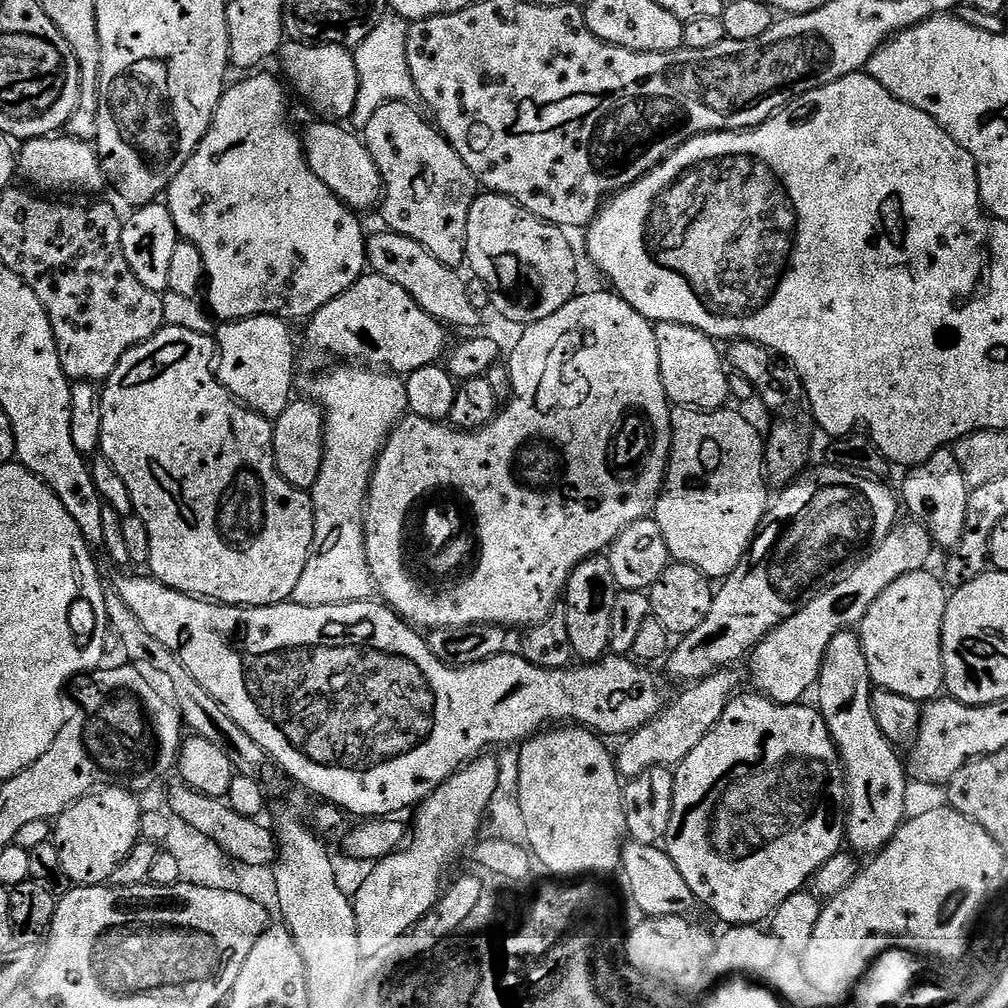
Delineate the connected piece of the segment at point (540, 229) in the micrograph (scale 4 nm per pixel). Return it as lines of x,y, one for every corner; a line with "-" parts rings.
495,194
477,195
474,206
470,206
470,222
466,230
467,267
472,267
471,275
486,282
492,292
492,308
500,311
512,324
527,326
558,314
566,302
577,295
576,252
568,241
569,233
556,224
547,224
538,219
530,210
505,196

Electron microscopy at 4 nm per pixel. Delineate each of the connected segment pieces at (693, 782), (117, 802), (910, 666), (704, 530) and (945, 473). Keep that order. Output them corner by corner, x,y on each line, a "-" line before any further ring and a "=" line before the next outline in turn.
748,690
745,696
733,695
729,700
722,718
686,754
684,761
674,768
674,802
670,810
670,826
666,830
662,847
668,857
678,866
678,874
686,878
686,886
696,895
701,905
705,904
724,926
755,925
760,926
771,917
773,912
786,902
795,892
801,891
823,864
830,862
834,854
838,854
846,844
846,809
848,806
848,785
844,774
844,764
840,761
840,751
832,741
830,730
824,721
824,715
815,707
807,708
807,703
776,704
768,697
755,690
=
104,786
83,796
54,821
54,843
58,858
62,858
62,870
72,879
73,885
107,885
114,870
134,850
141,839
140,813
142,805
126,788
=
925,570
911,572
898,578
898,582
890,582
890,586
886,586
886,590
882,590
878,598
874,598
874,606
866,610
863,622
858,625
862,650
866,654
866,666
870,666
873,685
917,702
931,702
945,691
942,622
950,592
945,581
937,573
936,576
932,570
=
683,406
672,408
672,449
668,455
668,472
664,475
664,488
660,491
660,496
656,500
654,513
655,522
662,530
662,538
666,538
669,557
675,563
694,566
713,582
723,581
725,576
729,576
740,565
742,558
748,552
749,546
752,545
752,539
756,537
756,531
760,528
761,522
764,521
764,515
768,513
770,507
770,495
768,496
770,485
766,475
766,461
764,458
765,437
762,432
760,436
759,430
746,417
728,411
702,412
695,408
685,408
=
951,447
939,448
926,462
915,465
912,472
904,480
904,496
902,492
902,504
908,507
908,512
915,523
920,524
930,534
933,545
937,549
951,550
958,546
962,538
962,530
966,530
966,502
968,501
969,487
964,477
962,466
958,466
958,458

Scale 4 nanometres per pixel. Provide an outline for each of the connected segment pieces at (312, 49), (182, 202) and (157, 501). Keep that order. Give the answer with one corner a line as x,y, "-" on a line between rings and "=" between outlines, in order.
287,41
280,49
278,53
278,60
282,62
282,68
285,74
288,76
291,84
294,86
295,90
303,96
303,98
312,106
313,110
320,114
321,119
324,119
328,122
344,122
347,121
354,110
354,106
356,105
358,98
358,70
357,64
355,60
355,55
347,48
344,47
336,47
336,46
326,46
325,48
321,48
319,46
311,45
311,44
302,44
302,43
294,43
292,41
=
252,74
249,80
240,80
236,85
225,87
224,96
218,102
218,110
214,114
211,126
208,127
208,133
202,138
202,142
194,150
194,154
186,162
186,166
182,166
182,170
178,170
178,174
174,178
174,182
168,187
166,193
166,203
170,214
174,218
174,226
178,233
180,240
189,240
194,246
198,246
198,250
202,254
202,262
204,263
204,275
206,277
206,296
208,292
208,300
206,299
207,307
210,309
211,315
220,322
235,322
237,320
245,320
251,316
276,316
279,320
286,320
289,322
295,322
295,320
301,320
301,322
307,321
318,310
322,310
322,306
326,306
334,298
338,298
346,290
350,290
350,286
354,286
354,282
359,280
361,276
366,272
366,233
364,234
364,228
360,225
361,217
357,213
353,212
351,208
345,206
341,200
329,190
326,186
326,182
322,182
322,178
318,178
318,174
314,174
314,170
310,170
310,166
306,162
304,157
304,141
301,133
295,132
294,129
288,125
288,104
284,101
284,88
275,80
272,76
256,76
260,74
=
171,326
161,328
158,334
130,349
122,362
118,362
114,374
110,374
102,384
100,452
103,459
108,460
114,470
118,470
118,478
126,482
126,490
130,490
133,513
142,518
142,522
146,522
146,530
150,534
150,558
146,568
154,579
187,596
199,596
201,600
211,600
217,604
231,604
234,608
261,608
271,604
283,604
291,601
294,586
298,586
302,570
306,570
306,562
310,558
314,542
312,497
307,491
290,486
282,478
274,458
273,421
243,407
239,400
235,400
220,385
214,371
217,360
218,349
212,336

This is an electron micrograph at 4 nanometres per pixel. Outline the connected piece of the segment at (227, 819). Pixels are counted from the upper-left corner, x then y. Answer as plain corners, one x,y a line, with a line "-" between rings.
187,786
172,788
168,792
168,804
171,815
177,821
192,826
199,833
216,842
232,862
243,867
275,865
278,855
278,840
259,819
243,816
229,808
223,799
193,792

